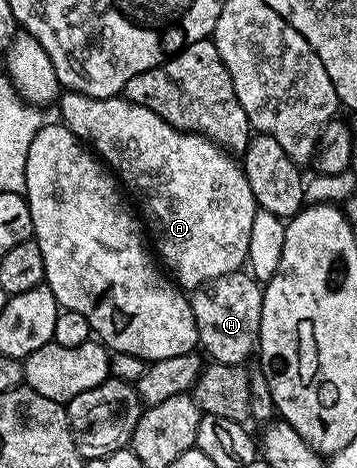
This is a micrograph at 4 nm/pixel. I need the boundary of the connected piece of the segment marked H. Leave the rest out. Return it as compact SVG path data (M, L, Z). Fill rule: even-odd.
M238 272L235 274L224 274L215 279L214 282L210 282L200 288L194 289L191 294L191 312L195 316L197 321L197 340L200 349L206 350L210 355L208 356L212 361L222 362L228 366L240 366L242 364L248 363L248 358L254 357L255 351L259 346L259 339L261 337L261 317L263 316L263 286L262 283L258 282L256 278L252 276L249 272Z

